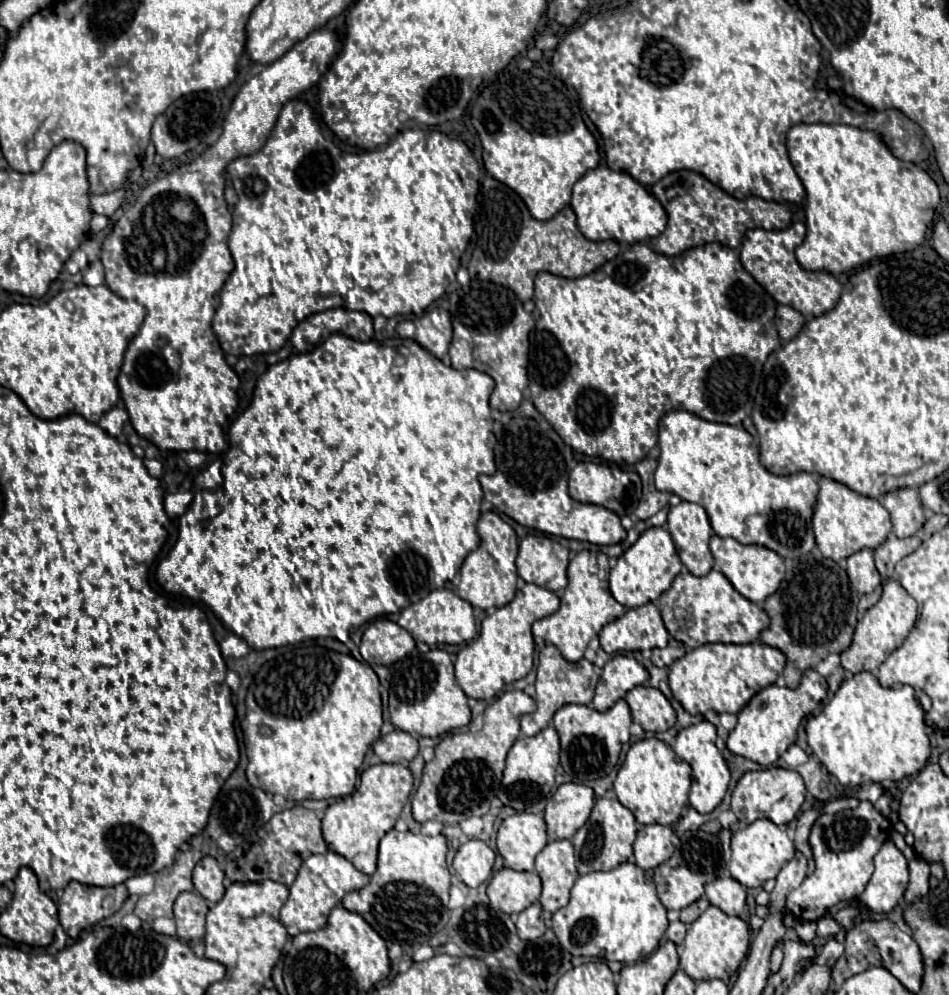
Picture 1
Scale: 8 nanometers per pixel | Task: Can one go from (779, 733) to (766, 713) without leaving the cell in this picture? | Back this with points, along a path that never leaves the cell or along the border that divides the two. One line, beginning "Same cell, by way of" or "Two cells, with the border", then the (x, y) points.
Same cell, by way of (766, 732)

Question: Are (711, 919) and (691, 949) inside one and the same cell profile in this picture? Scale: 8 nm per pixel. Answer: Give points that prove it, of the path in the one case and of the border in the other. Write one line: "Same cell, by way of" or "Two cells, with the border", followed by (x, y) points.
Same cell, by way of (695, 933)

